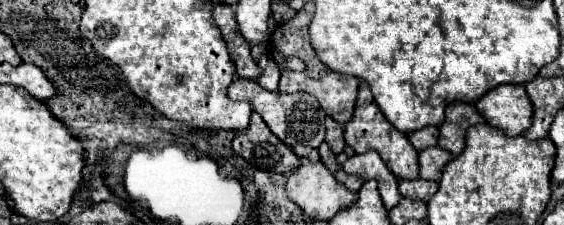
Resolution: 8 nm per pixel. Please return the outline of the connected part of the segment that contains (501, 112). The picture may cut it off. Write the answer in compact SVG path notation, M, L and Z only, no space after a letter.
M502 84L486 92L476 102L478 112L494 128L504 130L508 136L518 136L532 124L532 102L524 86Z

